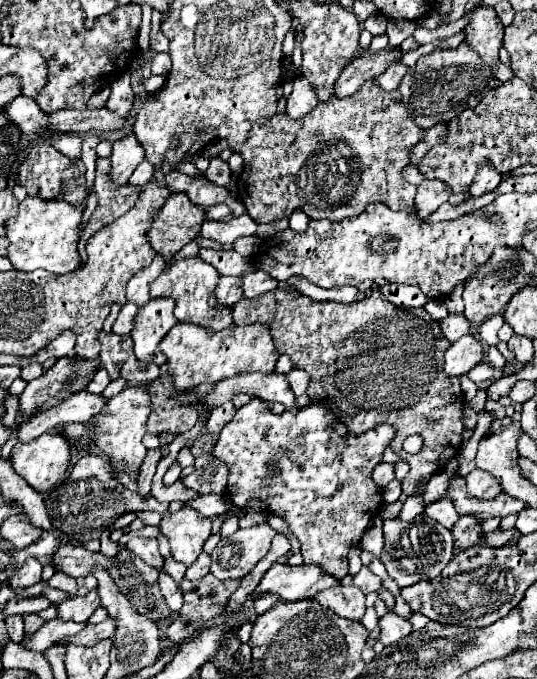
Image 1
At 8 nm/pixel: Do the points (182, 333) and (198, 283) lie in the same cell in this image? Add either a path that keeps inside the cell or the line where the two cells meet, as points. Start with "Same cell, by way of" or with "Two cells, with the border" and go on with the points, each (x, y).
Two cells, with the border (178, 323), (199, 325), (215, 332), (224, 330), (234, 323)

